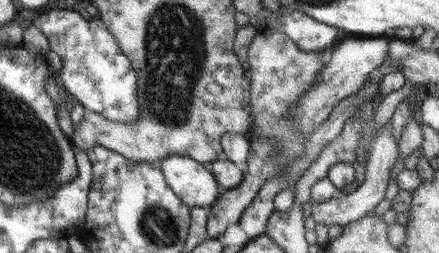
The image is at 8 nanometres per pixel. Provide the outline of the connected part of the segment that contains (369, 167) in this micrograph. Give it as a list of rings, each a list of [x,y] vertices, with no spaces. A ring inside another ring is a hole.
[[[388,122],[377,131],[371,147],[367,153],[367,162],[365,163],[365,179],[353,192],[348,194],[338,194],[327,202],[314,202],[311,206],[310,215],[313,217],[316,225],[338,225],[346,226],[360,221],[361,217],[370,214],[373,209],[385,197],[388,189],[388,180],[390,171],[394,167],[399,157],[397,141],[392,133],[391,123]]]

